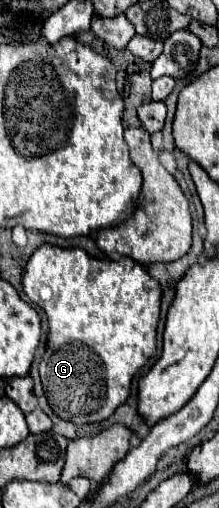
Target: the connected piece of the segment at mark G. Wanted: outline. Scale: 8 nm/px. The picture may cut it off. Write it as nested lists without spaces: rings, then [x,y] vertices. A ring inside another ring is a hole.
[[[41,245],[23,271],[25,295],[45,311],[49,321],[49,337],[45,353],[39,361],[39,375],[49,407],[65,421],[75,425],[97,423],[107,419],[129,397],[133,375],[153,357],[159,325],[161,289],[143,265],[129,257],[119,261],[93,259],[83,249],[61,249]]]

